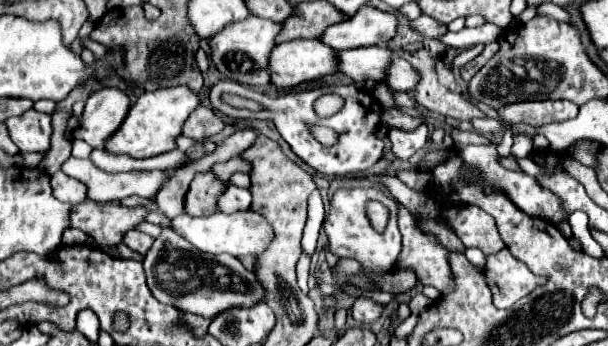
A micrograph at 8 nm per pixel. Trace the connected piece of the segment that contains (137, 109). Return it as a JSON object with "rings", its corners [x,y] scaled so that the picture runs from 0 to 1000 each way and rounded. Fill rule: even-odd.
{"rings":[[[304,249],[262,254],[255,266],[238,266],[212,312],[209,341],[199,353],[196,376],[173,405],[173,428],[183,445],[209,445],[215,457],[248,457],[288,428],[288,399],[298,387],[298,364],[327,306],[327,277]]]}

